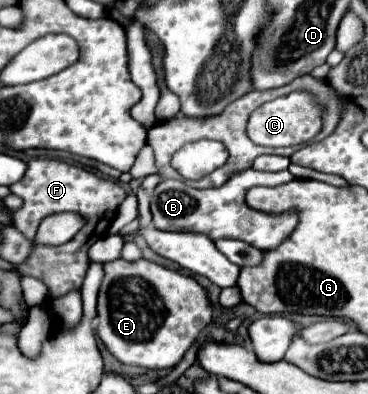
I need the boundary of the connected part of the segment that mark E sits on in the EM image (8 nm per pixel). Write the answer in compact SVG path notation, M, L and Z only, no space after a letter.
M120 258L104 264L104 280L98 292L98 336L112 352L112 356L122 364L142 366L150 370L162 370L164 366L174 368L210 322L212 306L208 302L206 290L194 278L182 276L146 258L136 262Z

